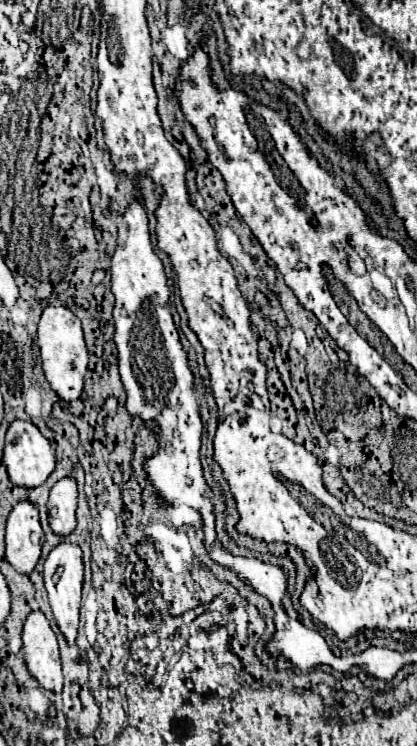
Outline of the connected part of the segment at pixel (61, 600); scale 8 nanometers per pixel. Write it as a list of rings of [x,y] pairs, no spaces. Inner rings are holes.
[[[60,542],[44,562],[44,585],[47,591],[54,620],[60,632],[66,636],[68,644],[74,644],[78,634],[78,616],[80,616],[80,598],[82,598],[82,582],[84,582],[84,562],[82,562],[82,548],[72,542]]]

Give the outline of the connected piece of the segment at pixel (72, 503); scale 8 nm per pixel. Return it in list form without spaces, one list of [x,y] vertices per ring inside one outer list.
[[[66,476],[52,486],[48,500],[50,528],[58,536],[68,536],[76,528],[76,508],[78,508],[76,480]]]

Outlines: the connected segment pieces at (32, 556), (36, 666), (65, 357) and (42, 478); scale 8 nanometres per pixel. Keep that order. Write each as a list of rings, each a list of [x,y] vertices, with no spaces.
[[[20,500],[6,522],[6,560],[22,574],[30,574],[40,560],[44,532],[40,526],[38,508]]]
[[[34,610],[26,618],[22,644],[26,650],[26,666],[30,674],[40,682],[42,688],[60,692],[64,678],[60,666],[58,640],[42,610]]]
[[[48,306],[42,312],[38,324],[38,346],[40,346],[42,370],[52,390],[62,400],[76,400],[82,394],[82,386],[88,372],[88,350],[84,344],[80,318],[66,306]]]
[[[12,420],[8,432],[6,432],[6,446],[4,446],[4,464],[8,468],[8,476],[16,486],[34,488],[46,482],[46,478],[54,472],[56,466],[56,454],[48,438],[42,436],[38,426],[34,426],[28,420]]]

